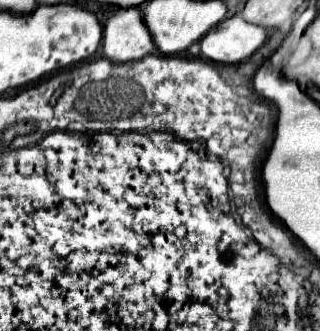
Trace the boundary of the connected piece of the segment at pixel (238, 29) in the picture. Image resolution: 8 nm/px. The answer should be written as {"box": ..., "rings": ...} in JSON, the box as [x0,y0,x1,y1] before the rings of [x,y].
{"box":[201,17,267,63],"rings":[[[241,17],[221,21],[201,39],[201,55],[215,63],[241,63],[249,59],[267,39],[267,31]]]}

